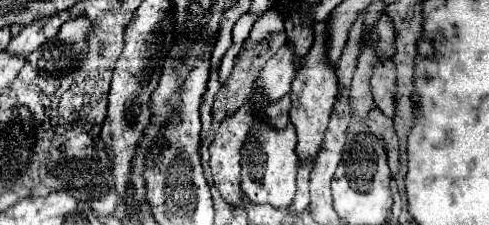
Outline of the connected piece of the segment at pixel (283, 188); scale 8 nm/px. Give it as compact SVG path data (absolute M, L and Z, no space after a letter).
M256 84L252 86L252 112L256 126L252 126L244 146L242 146L242 174L240 186L242 192L254 204L272 204L274 208L288 208L296 192L296 172L298 172L298 154L296 154L296 130L288 124L284 130L276 130L264 122L264 110L270 104L264 94L258 94Z

